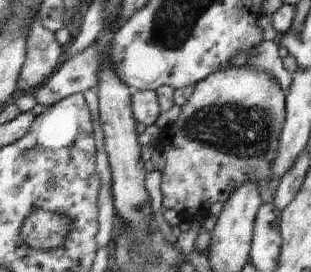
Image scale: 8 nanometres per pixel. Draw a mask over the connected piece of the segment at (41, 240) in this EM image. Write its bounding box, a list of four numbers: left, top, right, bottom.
[20,210,69,251]

